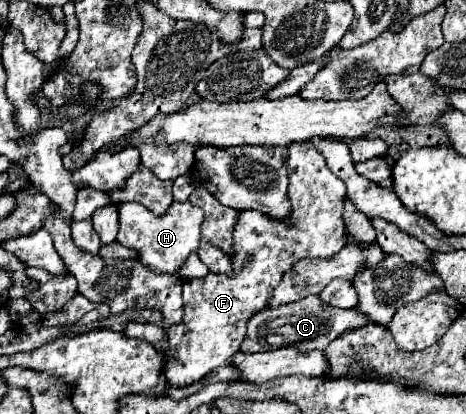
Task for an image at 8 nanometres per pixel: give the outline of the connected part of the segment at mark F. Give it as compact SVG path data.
M307 142L289 146L287 172L287 196L291 202L289 216L285 220L275 220L257 210L241 210L233 228L233 272L209 272L205 278L183 282L183 322L167 332L171 356L165 364L165 376L171 386L199 382L207 372L239 352L249 318L269 306L273 290L295 262L307 256L327 258L345 246L347 236L341 218L345 184L327 168L321 154Z

